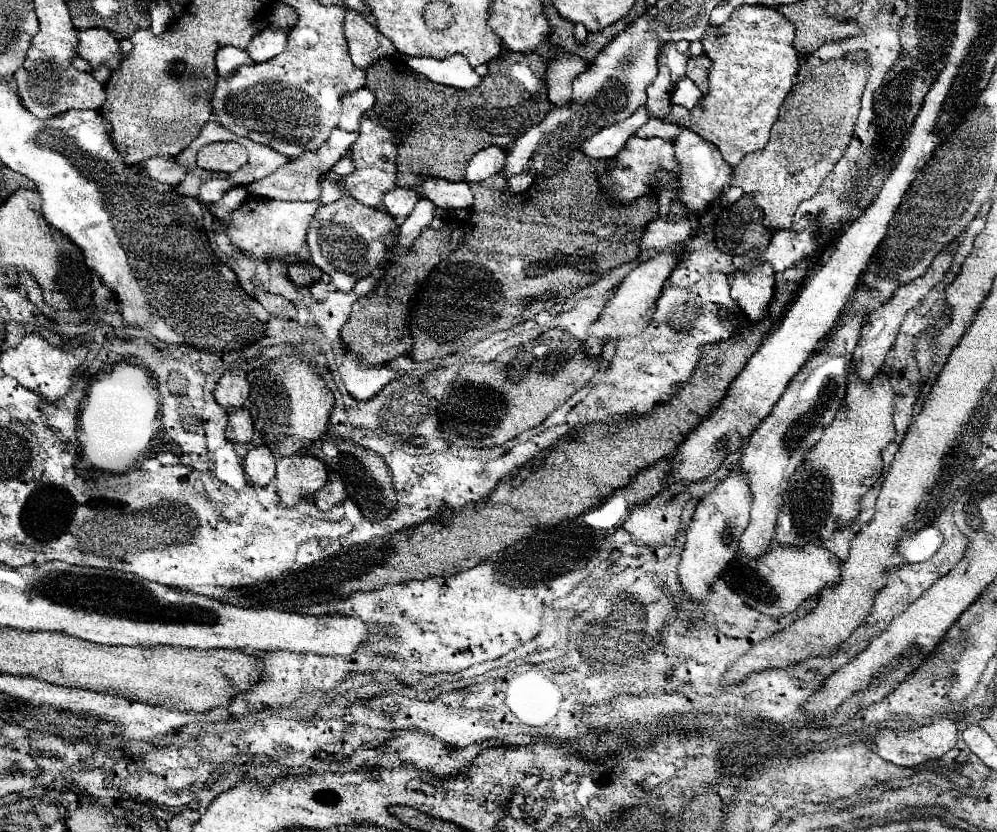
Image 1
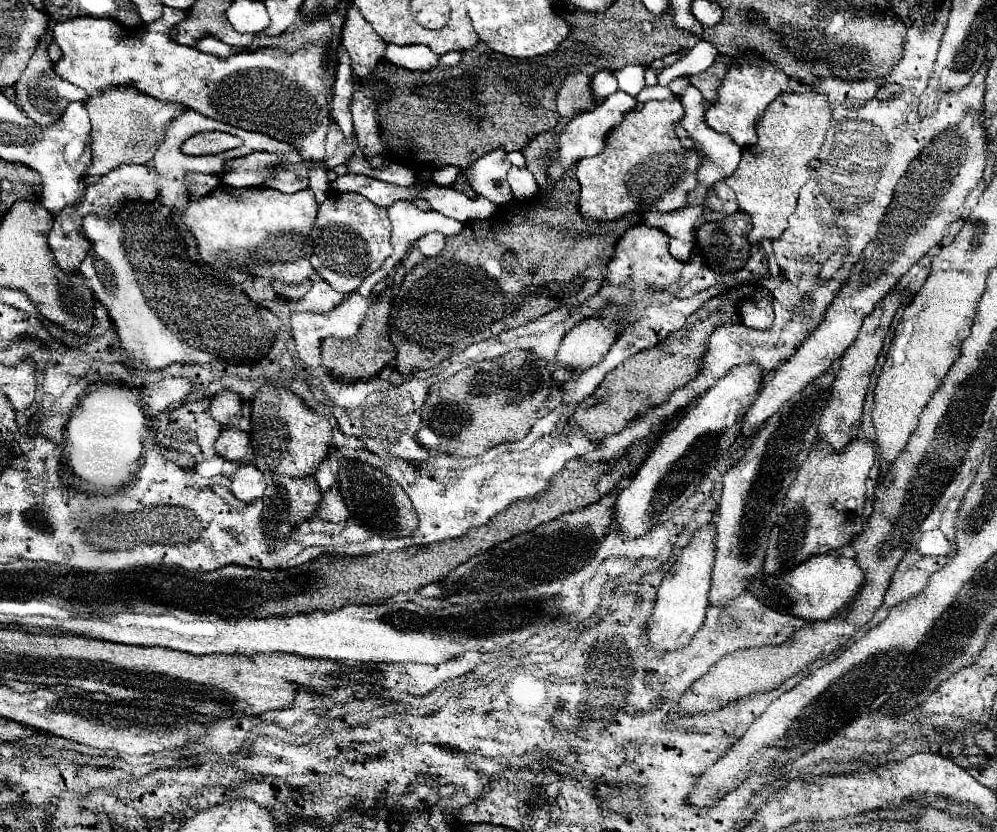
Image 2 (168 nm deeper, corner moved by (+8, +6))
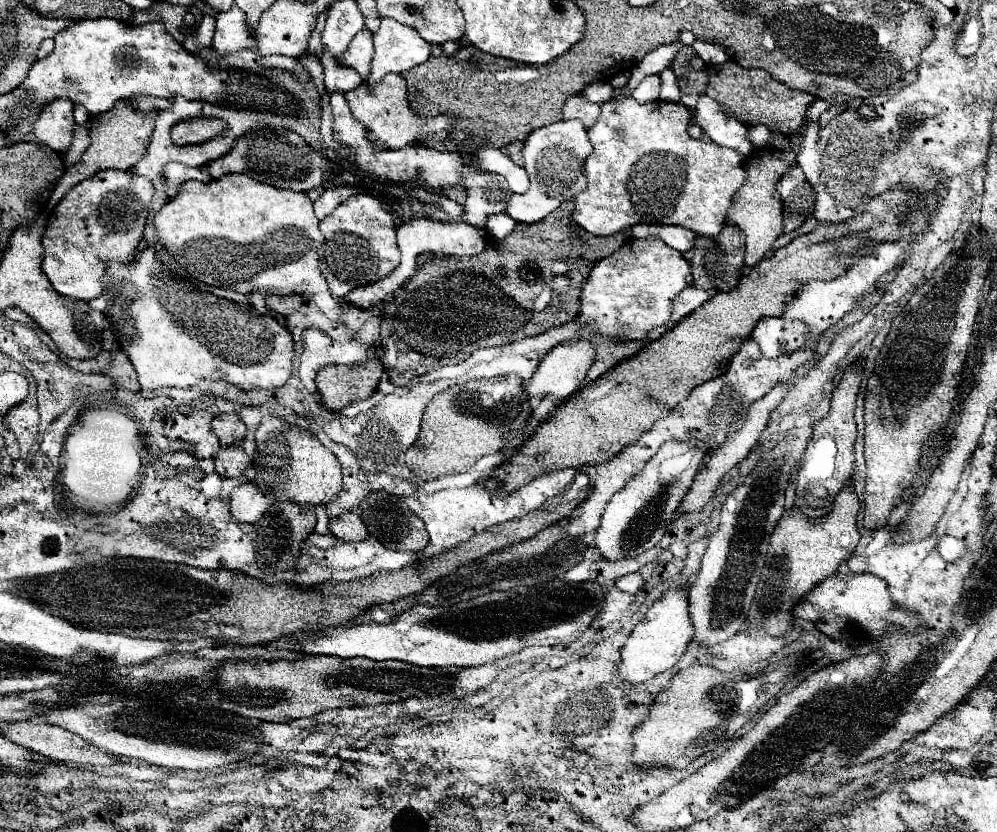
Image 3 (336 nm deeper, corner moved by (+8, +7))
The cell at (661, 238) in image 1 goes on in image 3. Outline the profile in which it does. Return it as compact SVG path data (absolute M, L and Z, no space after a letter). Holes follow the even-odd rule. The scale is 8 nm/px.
M659 238L657 240L627 240L617 252L599 260L593 266L591 276L585 282L583 292L579 296L581 310L575 320L581 324L593 324L593 334L601 334L607 338L645 340L653 328L669 322L673 302L679 296L679 292L689 284L689 276L691 276L689 262L673 248L667 248L663 240Z

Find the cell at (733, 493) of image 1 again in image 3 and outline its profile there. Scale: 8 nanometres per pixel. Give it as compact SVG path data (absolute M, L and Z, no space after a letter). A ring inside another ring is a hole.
M681 586L677 590L665 592L649 610L647 610L647 642L637 642L637 646L629 652L629 662L623 662L621 650L621 664L619 664L619 678L631 686L647 684L655 674L673 668L679 658L683 656L687 644L693 638L693 626L689 620L689 602L687 602L687 588Z

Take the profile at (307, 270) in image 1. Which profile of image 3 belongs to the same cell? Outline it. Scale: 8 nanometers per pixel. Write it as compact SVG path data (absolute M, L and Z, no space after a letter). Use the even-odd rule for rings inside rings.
M267 296L267 308L279 316L289 316L301 306L301 296Z

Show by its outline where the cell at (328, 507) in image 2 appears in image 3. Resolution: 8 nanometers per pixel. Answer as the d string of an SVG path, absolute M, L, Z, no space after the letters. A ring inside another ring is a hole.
M347 512L347 514L331 520L329 530L335 538L339 538L343 542L361 542L361 540L369 538L363 520L353 512Z

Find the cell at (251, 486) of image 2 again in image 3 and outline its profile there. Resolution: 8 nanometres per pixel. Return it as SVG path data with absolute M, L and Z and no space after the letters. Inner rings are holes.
M253 482L239 484L231 492L231 518L241 524L257 524L267 512L267 500Z

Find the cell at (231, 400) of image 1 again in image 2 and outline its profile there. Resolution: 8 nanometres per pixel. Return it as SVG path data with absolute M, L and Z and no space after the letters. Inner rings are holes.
M223 389L213 395L209 411L215 421L219 421L223 427L229 427L229 425L239 423L241 407L243 407L243 401L241 401L239 393L235 393L231 389Z

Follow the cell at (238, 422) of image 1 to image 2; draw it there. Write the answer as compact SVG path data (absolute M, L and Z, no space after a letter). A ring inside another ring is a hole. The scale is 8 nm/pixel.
M221 429L221 435L215 443L215 449L221 457L231 461L243 461L249 447L249 435L241 429Z

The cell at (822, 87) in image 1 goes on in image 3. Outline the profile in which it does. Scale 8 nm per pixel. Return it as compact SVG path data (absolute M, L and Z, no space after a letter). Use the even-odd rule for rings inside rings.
M799 128L797 134L791 136L791 148L785 152L759 150L759 154L747 158L747 166L745 166L747 180L735 198L733 208L727 214L729 224L737 226L745 234L745 244L747 244L745 266L751 266L751 268L757 266L767 256L767 252L771 252L773 242L783 232L783 208L781 208L781 200L775 192L775 184L791 168L791 164L795 164L797 152L801 148L801 136L803 136L803 128Z

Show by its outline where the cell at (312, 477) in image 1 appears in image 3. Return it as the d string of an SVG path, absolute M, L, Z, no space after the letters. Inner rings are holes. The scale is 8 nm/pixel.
M277 502L273 504L263 520L255 524L255 560L259 560L259 568L265 574L279 574L297 568L297 558L301 552L301 542L315 528L315 508L301 508L293 502Z

